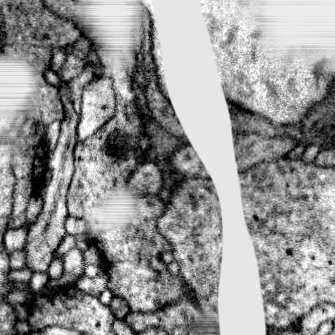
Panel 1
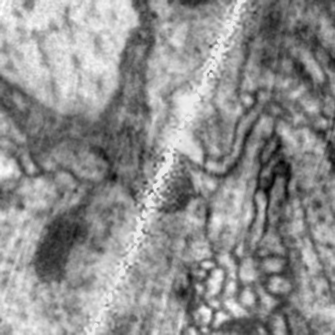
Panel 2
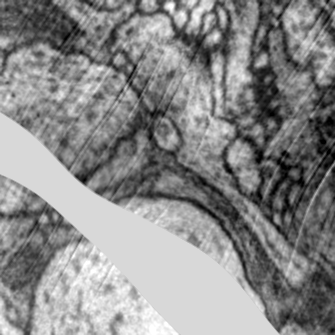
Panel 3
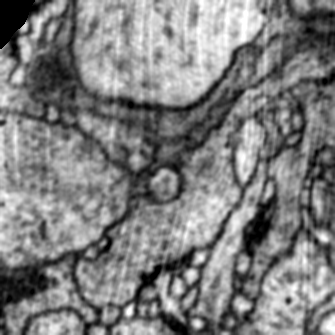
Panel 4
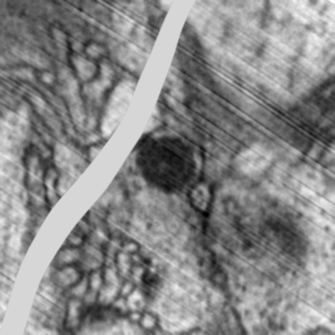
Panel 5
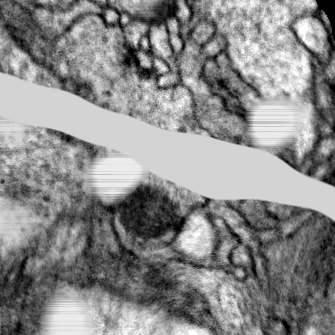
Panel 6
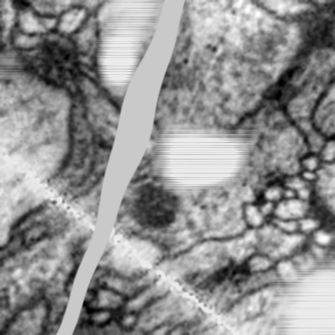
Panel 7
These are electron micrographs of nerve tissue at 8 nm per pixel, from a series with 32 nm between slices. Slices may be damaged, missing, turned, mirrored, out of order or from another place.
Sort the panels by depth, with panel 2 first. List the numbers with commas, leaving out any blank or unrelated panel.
2, 5, 6, 7, 1, 4, 3

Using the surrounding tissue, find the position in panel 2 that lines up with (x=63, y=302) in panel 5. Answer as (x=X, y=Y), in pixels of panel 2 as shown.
(x=291, y=312)

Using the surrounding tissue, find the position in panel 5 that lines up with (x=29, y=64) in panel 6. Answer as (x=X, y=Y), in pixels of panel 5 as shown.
(x=243, y=313)

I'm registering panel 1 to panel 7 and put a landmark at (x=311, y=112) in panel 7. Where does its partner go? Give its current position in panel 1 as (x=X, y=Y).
(x=163, y=330)

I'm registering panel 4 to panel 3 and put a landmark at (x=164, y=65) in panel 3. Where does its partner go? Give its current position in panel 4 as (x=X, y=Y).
(x=141, y=251)

